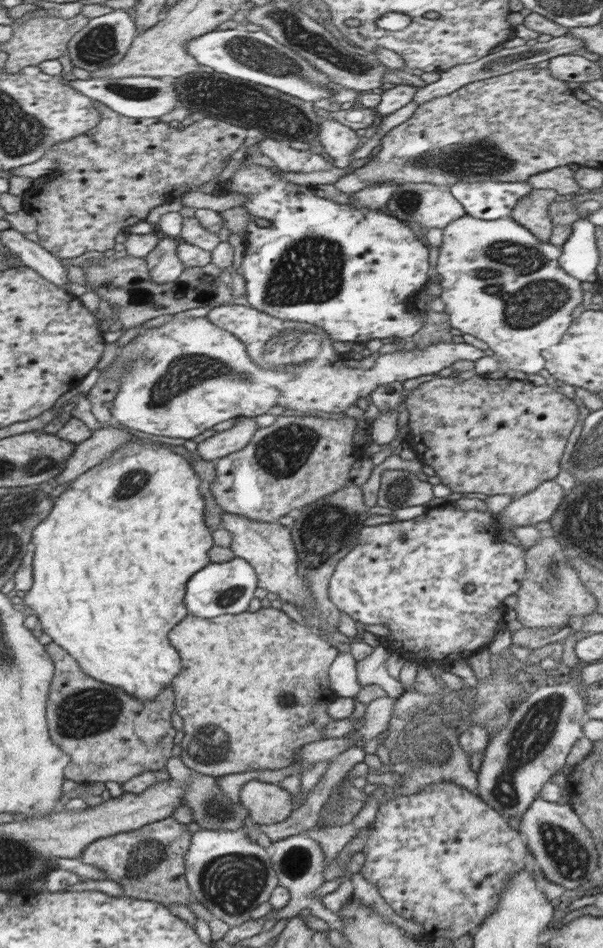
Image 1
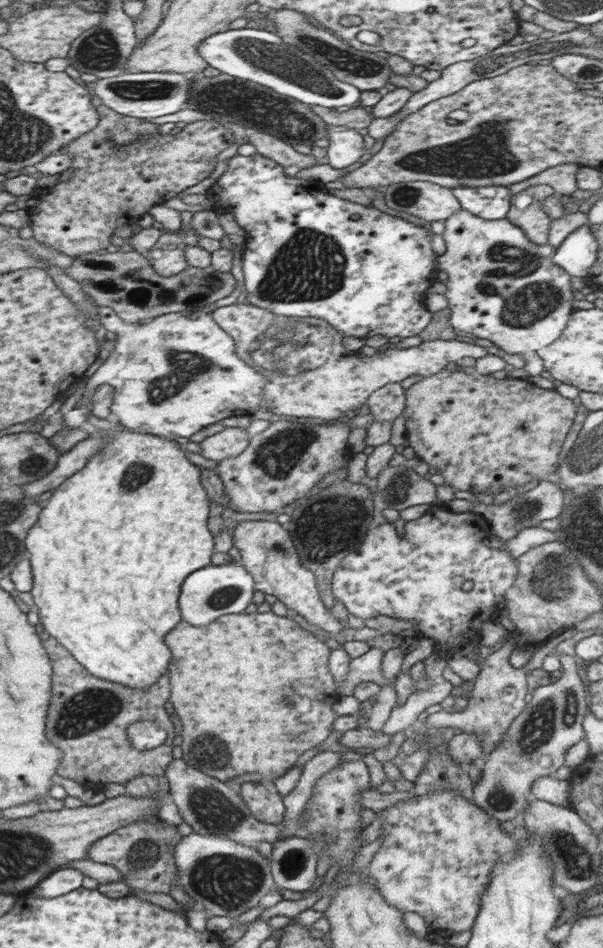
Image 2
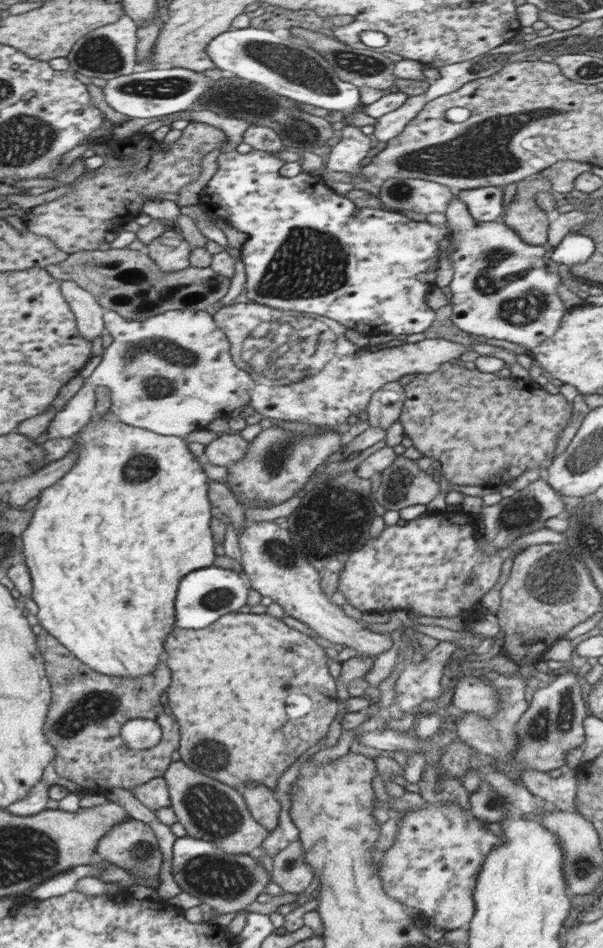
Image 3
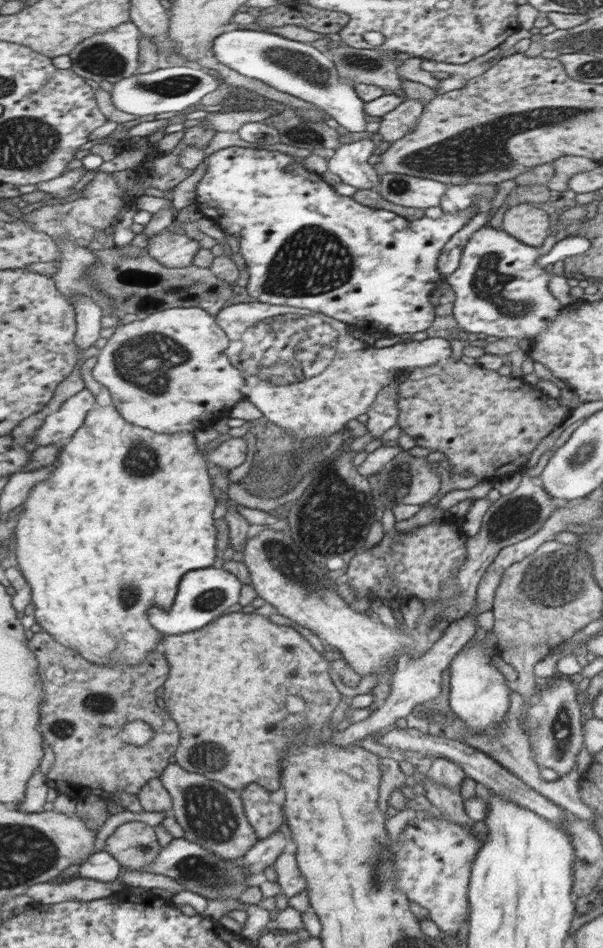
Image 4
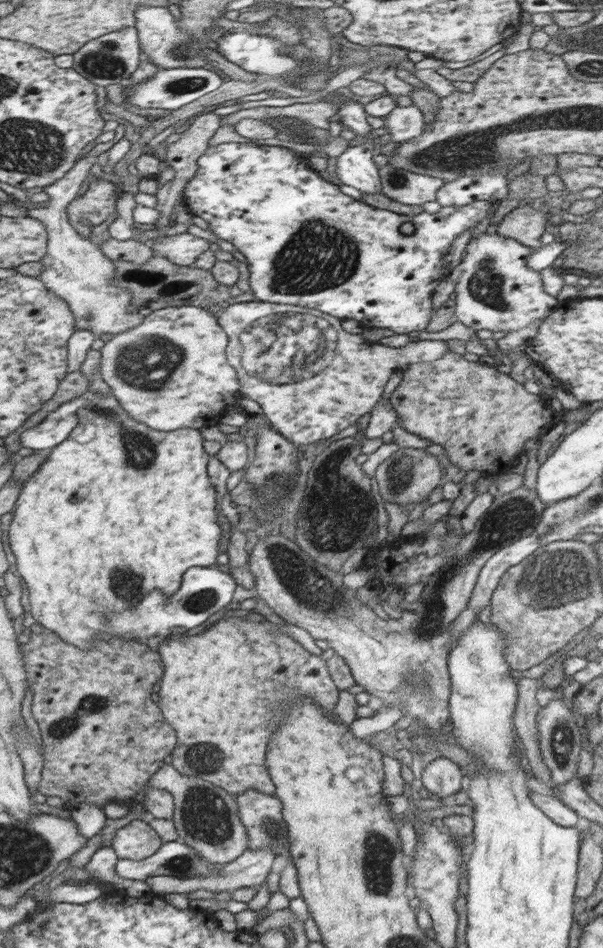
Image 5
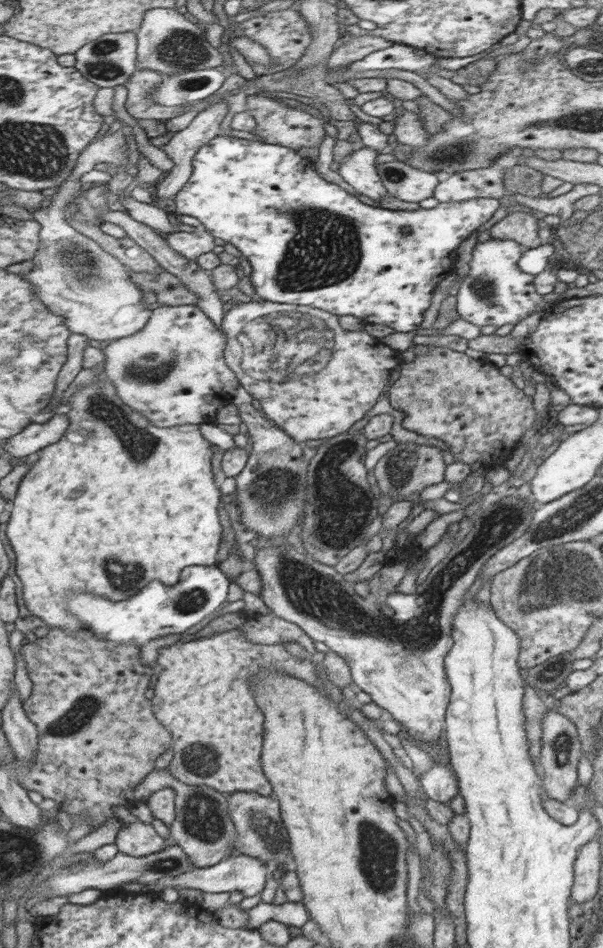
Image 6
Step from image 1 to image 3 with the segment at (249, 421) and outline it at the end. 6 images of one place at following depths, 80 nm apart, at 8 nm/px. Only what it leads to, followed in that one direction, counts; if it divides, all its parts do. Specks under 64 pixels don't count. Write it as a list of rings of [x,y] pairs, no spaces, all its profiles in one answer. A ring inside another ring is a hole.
[[[240,432],[224,433],[205,446],[204,459],[212,464],[226,467],[240,460],[245,455],[248,445],[249,442],[240,435]]]

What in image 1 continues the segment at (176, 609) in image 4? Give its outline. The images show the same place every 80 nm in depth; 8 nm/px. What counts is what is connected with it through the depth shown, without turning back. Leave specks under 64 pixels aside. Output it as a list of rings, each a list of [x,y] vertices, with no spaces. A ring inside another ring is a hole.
[[[238,557],[210,563],[188,580],[186,606],[196,618],[216,618],[220,615],[240,615],[247,612],[257,588],[257,576],[249,562]]]

